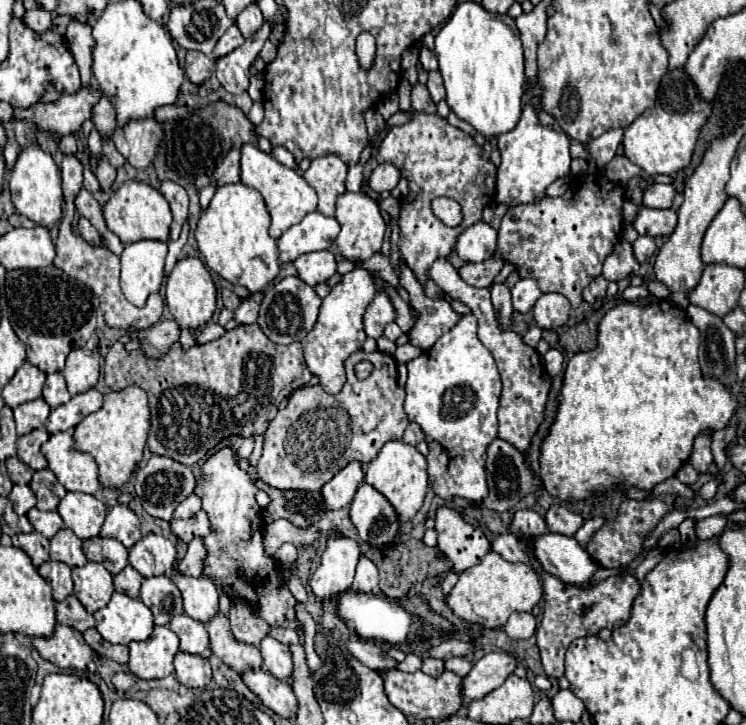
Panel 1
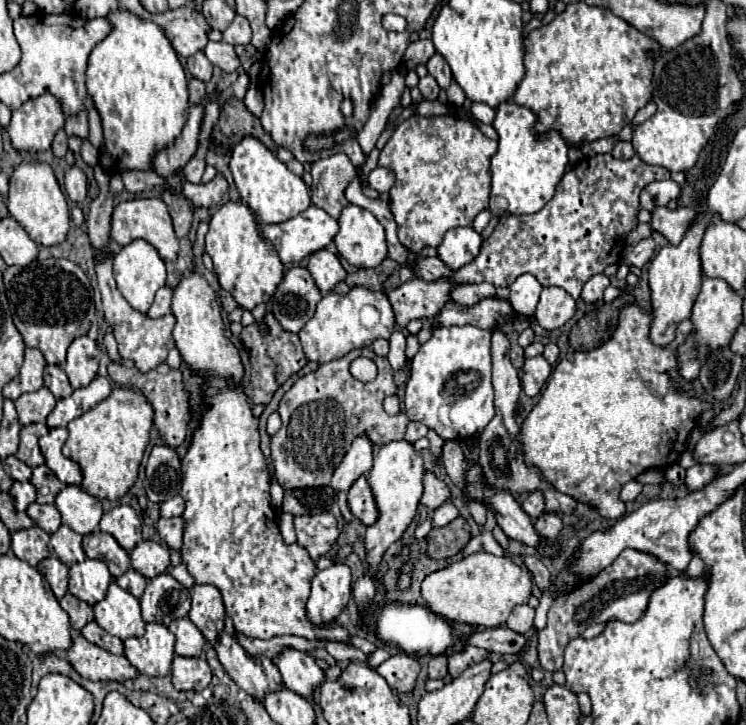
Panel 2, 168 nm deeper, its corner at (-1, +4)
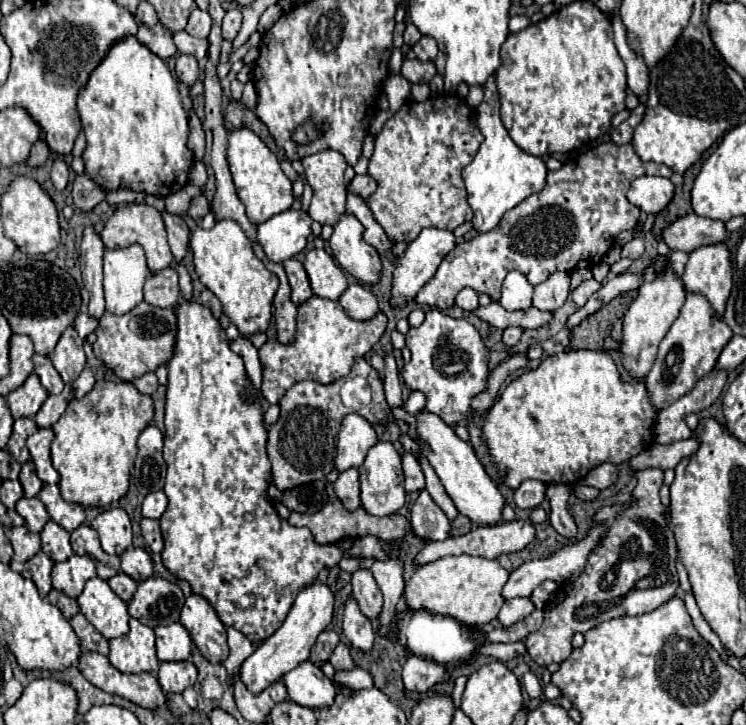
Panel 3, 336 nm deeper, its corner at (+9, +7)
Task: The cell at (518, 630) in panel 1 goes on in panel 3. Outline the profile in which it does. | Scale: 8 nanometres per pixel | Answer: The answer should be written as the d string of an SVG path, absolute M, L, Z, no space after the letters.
M512 598L512 600L506 600L504 606L500 608L498 620L502 626L512 626L524 620L532 612L534 612L534 604L530 598Z

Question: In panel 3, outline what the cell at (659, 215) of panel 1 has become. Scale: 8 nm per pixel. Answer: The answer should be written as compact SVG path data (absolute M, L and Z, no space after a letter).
M688 214L674 224L670 224L664 230L664 242L672 250L682 250L682 252L692 252L702 246L710 244L720 244L728 240L728 230L724 222L712 220L712 218L702 218L696 214Z

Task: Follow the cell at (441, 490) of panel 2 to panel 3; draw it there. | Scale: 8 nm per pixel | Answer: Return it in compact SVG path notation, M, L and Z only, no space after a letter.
M402 454L402 470L404 470L404 486L406 492L418 492L424 488L424 472L418 464L418 460L412 454Z

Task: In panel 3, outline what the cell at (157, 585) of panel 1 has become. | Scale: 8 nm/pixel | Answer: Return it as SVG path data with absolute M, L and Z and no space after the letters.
M148 578L138 584L138 590L128 604L128 612L144 626L156 628L178 622L182 606L184 594L178 584L164 578Z

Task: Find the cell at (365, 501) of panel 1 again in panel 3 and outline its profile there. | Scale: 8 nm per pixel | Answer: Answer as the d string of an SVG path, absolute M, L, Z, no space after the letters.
M348 468L344 472L340 472L338 480L334 482L336 494L342 500L342 504L352 510L360 506L360 482L358 482L358 470L356 468Z

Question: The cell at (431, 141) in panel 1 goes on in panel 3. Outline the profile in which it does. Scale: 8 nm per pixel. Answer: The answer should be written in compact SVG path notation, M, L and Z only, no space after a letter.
M458 94L430 96L426 102L406 100L402 108L392 118L388 118L382 132L376 136L374 156L370 158L368 174L378 182L378 190L370 198L366 198L366 204L392 242L412 242L426 226L452 232L456 226L472 218L472 208L464 192L464 182L460 180L460 168L474 160L482 140L480 130L476 128L474 112L476 110L468 106L466 98Z

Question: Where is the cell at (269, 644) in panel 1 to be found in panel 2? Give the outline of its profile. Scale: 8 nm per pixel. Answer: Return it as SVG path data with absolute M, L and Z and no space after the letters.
M292 647L282 649L276 659L276 667L284 685L302 697L310 697L324 679L324 671L316 665L316 661L308 653L296 651Z

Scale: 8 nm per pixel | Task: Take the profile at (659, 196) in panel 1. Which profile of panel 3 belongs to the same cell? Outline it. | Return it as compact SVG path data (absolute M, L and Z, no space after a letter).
M640 176L630 184L628 200L646 214L658 214L674 196L674 184L662 176Z

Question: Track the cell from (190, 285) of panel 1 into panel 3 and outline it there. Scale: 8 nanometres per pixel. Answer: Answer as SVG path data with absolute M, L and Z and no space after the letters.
M194 300L180 302L176 316L176 352L168 362L164 420L164 460L168 466L164 494L168 496L168 508L158 520L164 536L162 562L174 578L186 580L194 594L212 604L224 626L240 630L250 642L266 640L280 628L298 592L310 586L320 570L338 566L344 550L336 544L318 544L308 528L290 526L276 514L274 504L268 502L272 472L266 454L268 430L260 390L254 388L242 358L230 350L226 332L206 306Z

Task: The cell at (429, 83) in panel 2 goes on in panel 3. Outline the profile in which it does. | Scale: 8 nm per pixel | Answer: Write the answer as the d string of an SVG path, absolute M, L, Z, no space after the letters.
M404 60L402 64L402 76L408 78L412 84L414 82L430 82L436 76L436 66L434 62L420 62L420 60Z

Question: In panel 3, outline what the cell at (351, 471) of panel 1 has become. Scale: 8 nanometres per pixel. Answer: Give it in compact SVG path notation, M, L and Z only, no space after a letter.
M348 414L344 416L338 432L338 456L336 456L336 468L340 472L348 468L360 468L366 452L378 442L374 426L362 418L360 414Z

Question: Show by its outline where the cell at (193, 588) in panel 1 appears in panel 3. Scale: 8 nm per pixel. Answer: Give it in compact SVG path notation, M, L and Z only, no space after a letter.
M192 594L190 598L186 598L180 622L188 630L192 642L196 644L196 648L204 658L208 658L208 648L206 648L208 640L216 640L222 648L228 648L226 628L216 616L214 608L202 596Z

